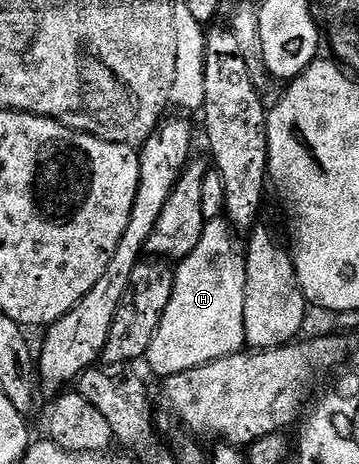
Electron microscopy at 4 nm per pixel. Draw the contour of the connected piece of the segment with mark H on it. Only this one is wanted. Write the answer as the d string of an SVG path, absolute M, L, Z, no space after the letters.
M226 218L207 221L196 249L179 262L172 299L144 358L158 378L165 379L245 350L246 256L235 238L235 230Z

